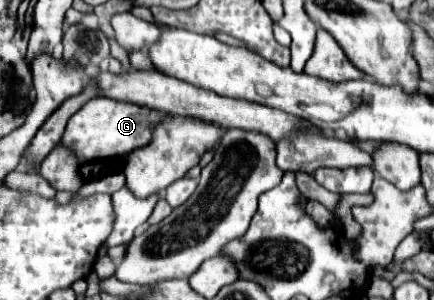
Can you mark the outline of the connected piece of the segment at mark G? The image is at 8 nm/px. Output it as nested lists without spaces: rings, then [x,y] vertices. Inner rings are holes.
[[[92,98],[88,100],[70,120],[62,142],[72,146],[78,160],[95,160],[98,158],[112,158],[130,154],[136,148],[150,144],[152,130],[166,118],[164,112],[138,106],[132,102],[118,102],[112,98]]]

